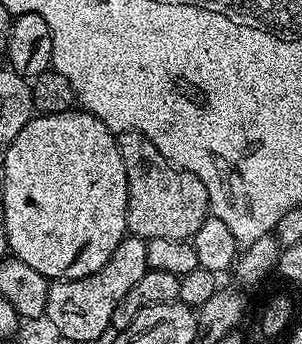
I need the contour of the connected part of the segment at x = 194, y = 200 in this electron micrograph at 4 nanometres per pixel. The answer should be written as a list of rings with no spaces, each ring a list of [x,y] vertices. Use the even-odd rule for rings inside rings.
[[[122,131],[116,135],[118,153],[122,153],[122,165],[126,165],[126,181],[128,182],[128,234],[137,235],[145,241],[166,237],[166,241],[178,241],[179,239],[192,240],[194,233],[202,226],[210,214],[206,185],[194,177],[194,173],[181,171],[175,167],[140,131]]]

